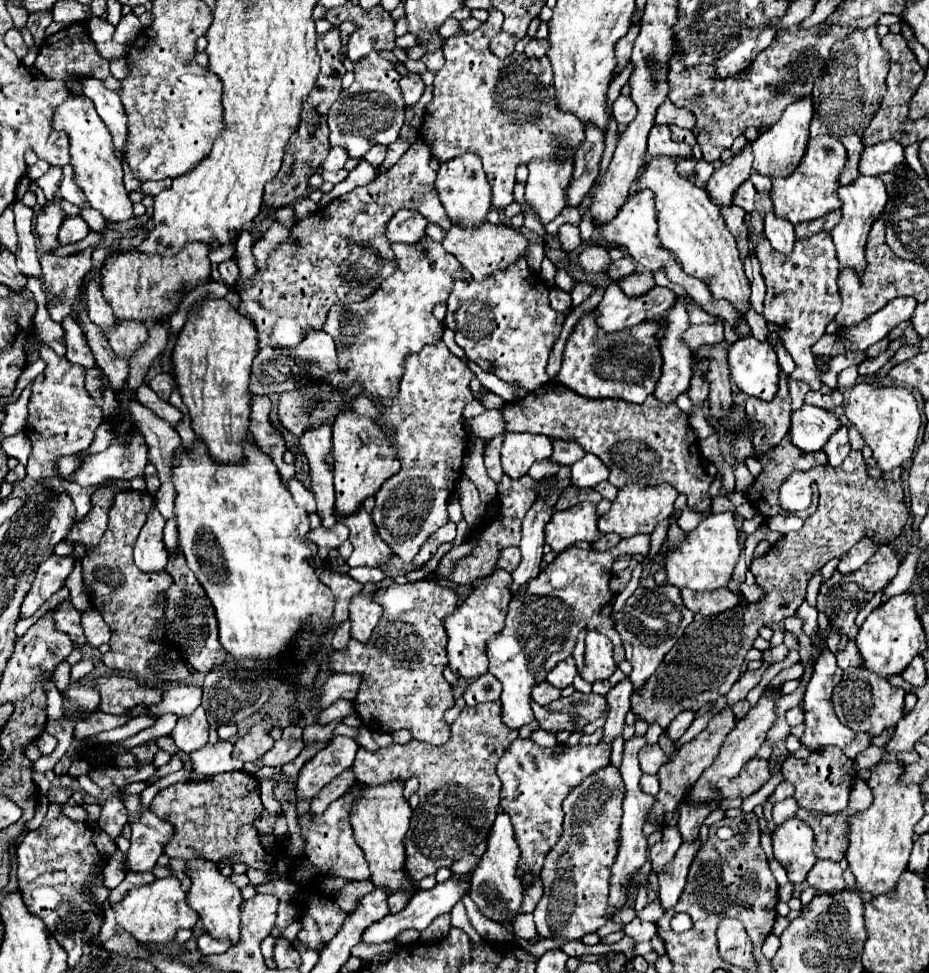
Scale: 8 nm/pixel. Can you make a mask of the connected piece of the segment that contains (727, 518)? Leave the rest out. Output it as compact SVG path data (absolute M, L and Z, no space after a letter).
M714 513L708 515L694 531L688 533L688 539L676 549L666 555L666 573L668 583L682 589L688 587L692 591L716 591L726 587L734 567L740 559L740 543L738 543L738 529L734 521L734 513Z

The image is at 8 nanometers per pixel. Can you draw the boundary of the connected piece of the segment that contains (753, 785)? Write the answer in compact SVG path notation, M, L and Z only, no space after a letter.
M756 757L750 763L746 763L746 767L736 779L720 779L718 787L724 799L746 799L758 789L762 789L762 785L768 783L770 777L770 763L766 759Z

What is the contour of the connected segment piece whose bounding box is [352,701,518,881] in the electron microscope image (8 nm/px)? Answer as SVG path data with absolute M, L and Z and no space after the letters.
M500 701L476 707L466 705L452 723L452 735L442 747L412 739L406 745L386 747L378 753L370 753L364 747L358 749L352 767L359 782L379 785L410 777L420 781L420 805L414 809L412 827L406 833L406 871L414 881L436 873L440 867L450 867L454 861L470 855L488 837L500 807L502 783L496 775L496 765L506 753L506 747L518 739L518 731L502 723L500 711Z

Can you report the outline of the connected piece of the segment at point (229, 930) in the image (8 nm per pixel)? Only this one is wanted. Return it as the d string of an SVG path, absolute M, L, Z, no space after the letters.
M196 859L196 861L186 863L186 867L188 867L188 877L192 879L192 887L186 897L188 905L200 915L204 929L210 937L226 939L232 945L236 945L240 941L240 919L242 919L240 889L228 877L220 875L218 865L214 861Z

